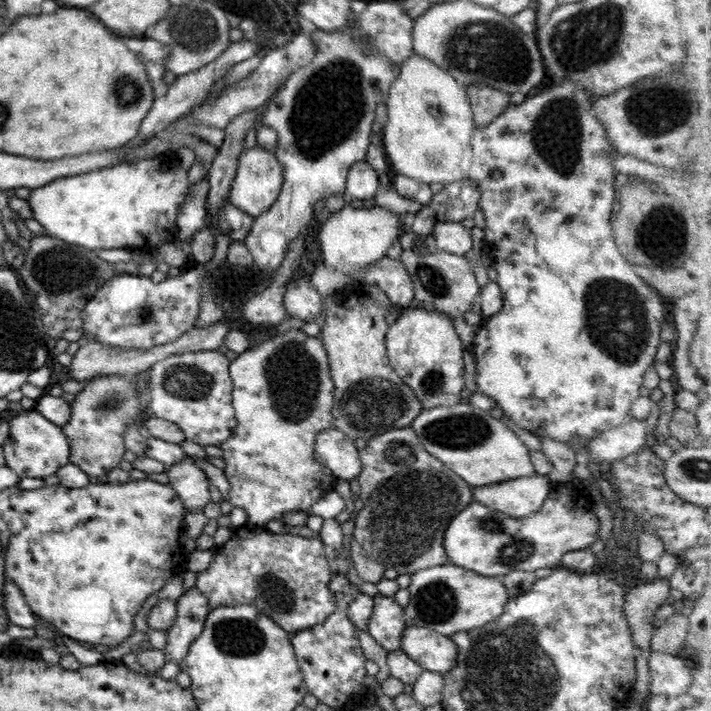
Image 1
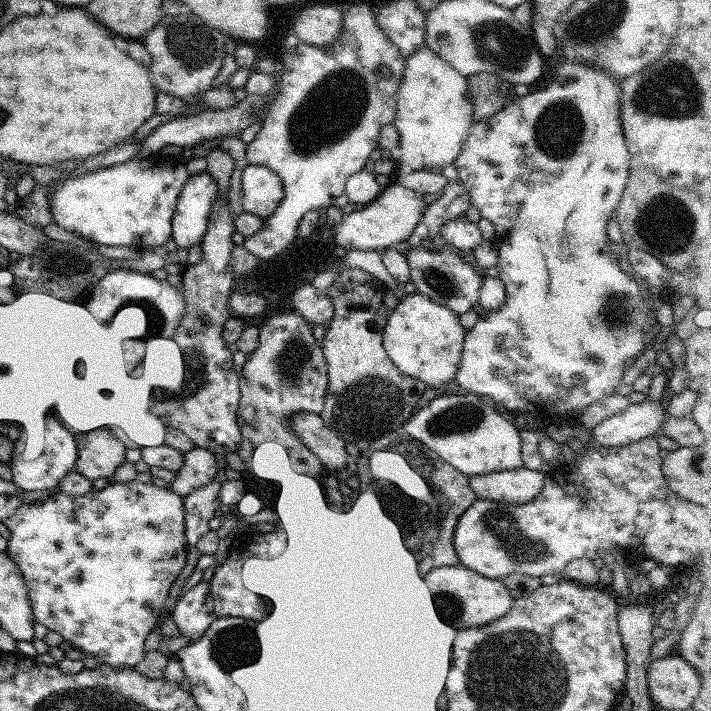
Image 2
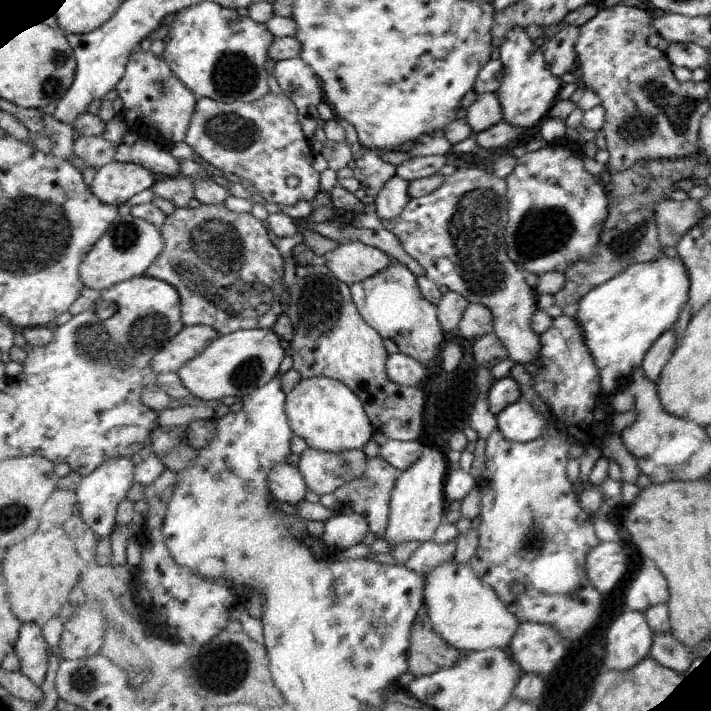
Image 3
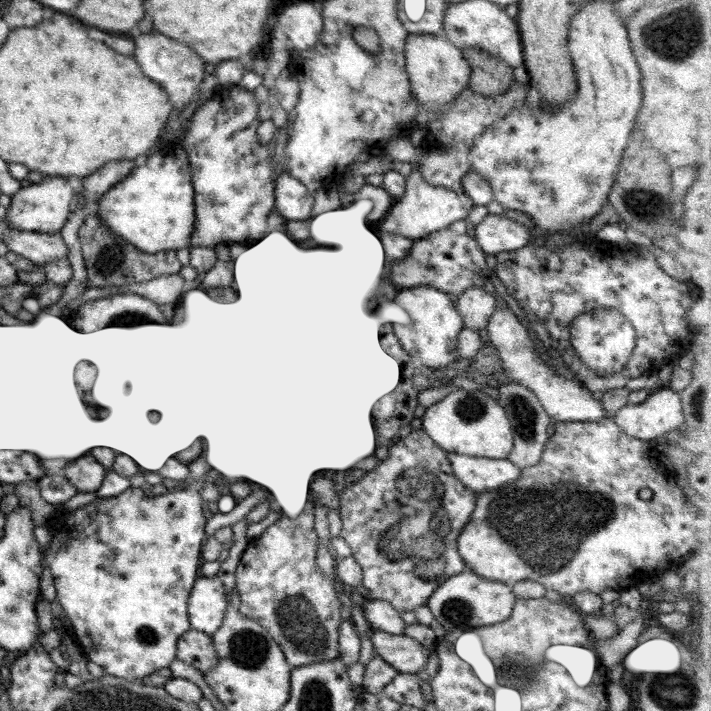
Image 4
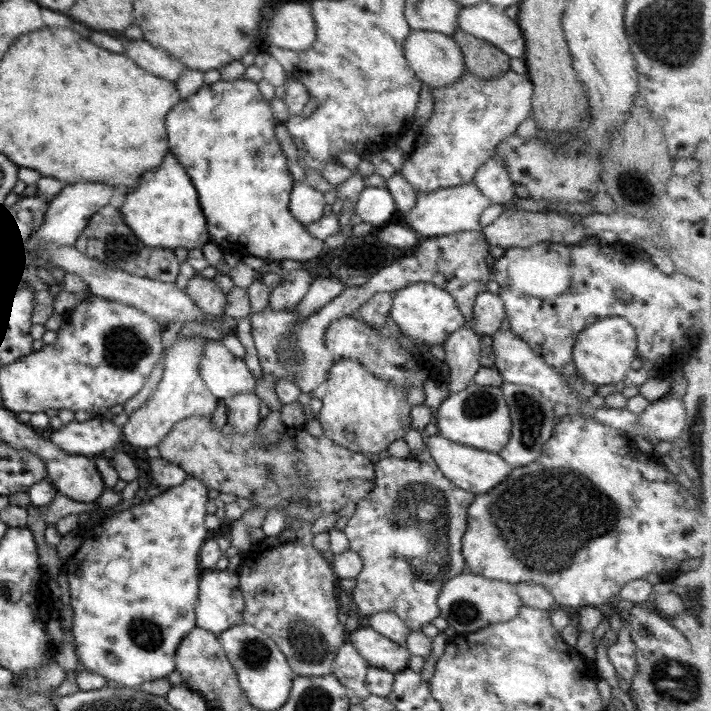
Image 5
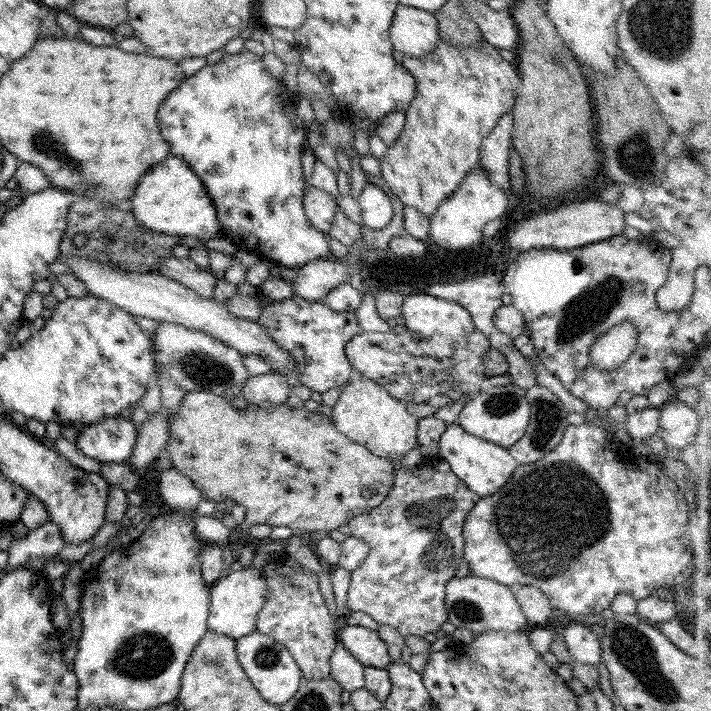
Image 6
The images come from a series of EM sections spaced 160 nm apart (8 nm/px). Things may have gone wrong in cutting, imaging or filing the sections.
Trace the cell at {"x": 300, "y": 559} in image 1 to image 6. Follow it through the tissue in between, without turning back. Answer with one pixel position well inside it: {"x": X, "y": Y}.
{"x": 293, "y": 611}

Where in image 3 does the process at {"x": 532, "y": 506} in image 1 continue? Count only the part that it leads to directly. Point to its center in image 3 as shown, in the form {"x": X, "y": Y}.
{"x": 192, "y": 340}

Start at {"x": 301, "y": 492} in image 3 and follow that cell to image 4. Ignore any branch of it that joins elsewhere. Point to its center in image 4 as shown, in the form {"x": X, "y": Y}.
{"x": 566, "y": 401}

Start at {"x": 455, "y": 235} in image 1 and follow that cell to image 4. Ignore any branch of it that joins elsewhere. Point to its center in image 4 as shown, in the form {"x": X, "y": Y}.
{"x": 497, "y": 234}

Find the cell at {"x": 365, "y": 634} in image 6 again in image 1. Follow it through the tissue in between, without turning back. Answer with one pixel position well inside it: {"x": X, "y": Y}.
{"x": 433, "y": 652}

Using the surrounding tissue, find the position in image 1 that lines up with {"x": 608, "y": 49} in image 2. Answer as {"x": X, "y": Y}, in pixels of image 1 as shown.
{"x": 605, "y": 49}

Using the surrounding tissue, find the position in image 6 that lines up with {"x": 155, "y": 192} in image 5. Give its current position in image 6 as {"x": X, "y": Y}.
{"x": 150, "y": 182}

